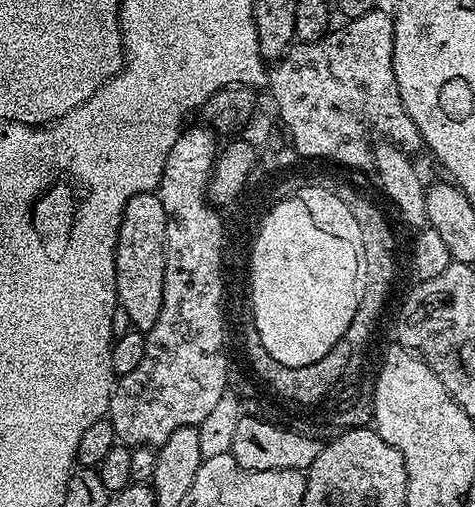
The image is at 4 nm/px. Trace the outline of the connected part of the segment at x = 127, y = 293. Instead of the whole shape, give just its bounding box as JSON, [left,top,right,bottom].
[114,193,166,330]

